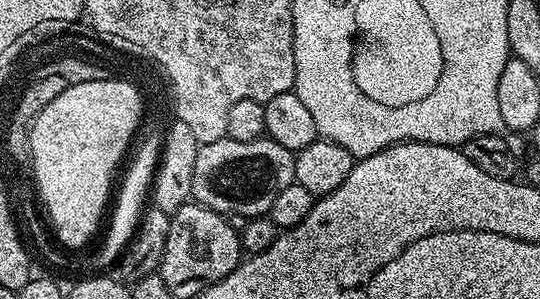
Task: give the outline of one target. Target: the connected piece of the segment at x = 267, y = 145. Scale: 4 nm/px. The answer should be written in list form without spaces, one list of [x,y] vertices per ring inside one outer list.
[[[226,135],[214,143],[200,146],[198,159],[194,159],[191,200],[233,218],[263,217],[271,214],[278,191],[290,187],[295,180],[295,156],[282,147],[282,143],[274,143],[267,136],[250,143],[238,143],[238,139],[230,139]]]

